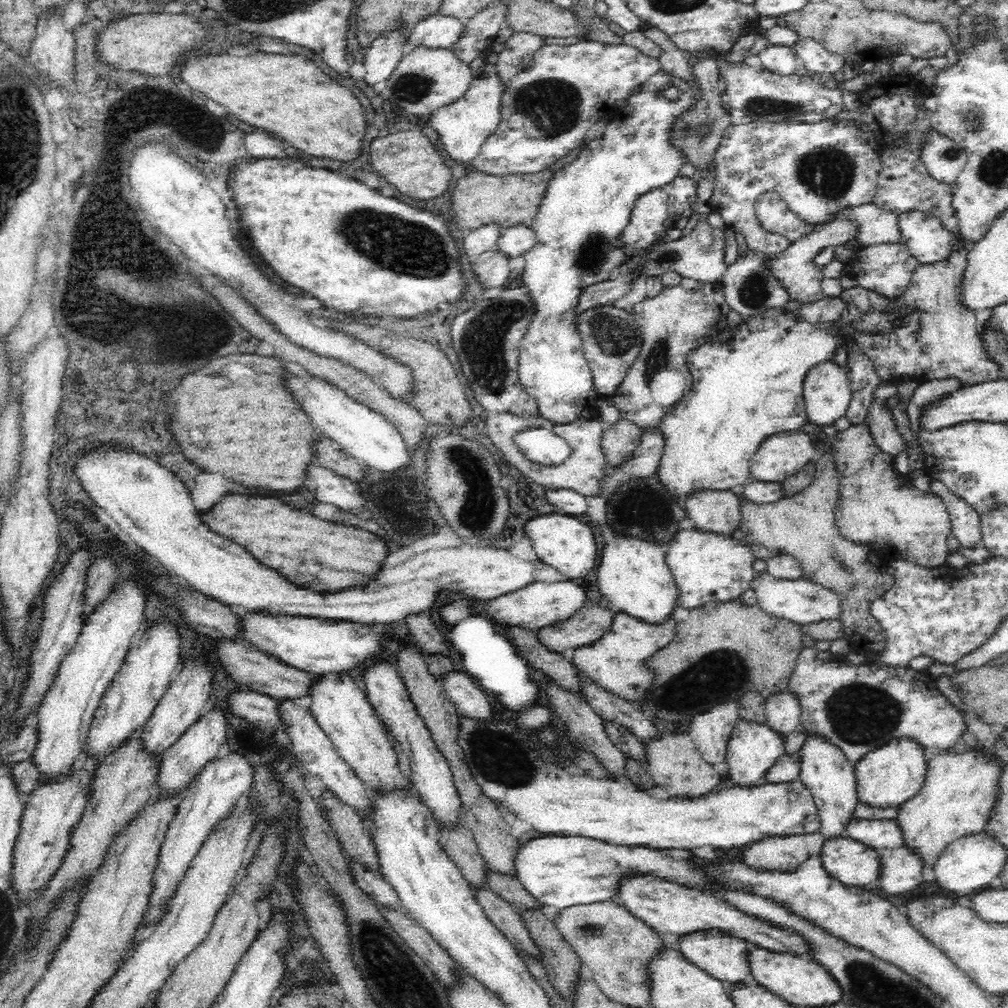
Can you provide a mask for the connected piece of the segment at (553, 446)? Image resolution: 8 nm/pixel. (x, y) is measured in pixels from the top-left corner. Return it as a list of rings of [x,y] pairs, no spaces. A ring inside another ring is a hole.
[[[548,429],[524,430],[515,436],[516,446],[534,467],[561,466],[569,458],[569,444]]]

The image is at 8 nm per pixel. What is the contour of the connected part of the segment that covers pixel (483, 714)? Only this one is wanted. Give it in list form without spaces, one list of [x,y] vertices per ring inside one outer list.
[[[452,671],[444,676],[444,694],[453,702],[458,714],[476,722],[492,720],[492,706],[484,689],[463,671]]]

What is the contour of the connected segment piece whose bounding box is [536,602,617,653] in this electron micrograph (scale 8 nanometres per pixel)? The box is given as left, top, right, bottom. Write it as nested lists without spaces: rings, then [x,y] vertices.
[[[594,602],[581,606],[568,620],[547,626],[536,634],[546,648],[562,653],[566,648],[575,649],[600,640],[608,630],[612,630],[616,614],[602,602]]]

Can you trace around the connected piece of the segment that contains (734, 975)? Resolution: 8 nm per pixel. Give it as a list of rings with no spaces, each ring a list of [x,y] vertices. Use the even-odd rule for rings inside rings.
[[[708,930],[680,936],[680,945],[680,954],[684,959],[722,982],[735,986],[738,982],[754,981],[748,963],[751,947],[740,938],[721,934],[718,930]]]

